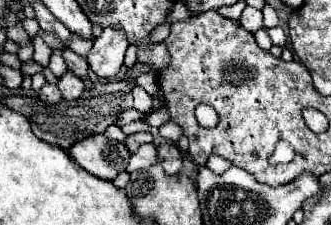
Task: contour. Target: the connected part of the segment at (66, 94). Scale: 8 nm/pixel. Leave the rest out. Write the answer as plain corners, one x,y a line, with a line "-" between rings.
67,71
61,79
59,79
59,89
61,89
61,95
63,95
63,99
67,99
67,101
73,101
73,99
79,99
81,97
81,93
85,91
85,87
83,87
83,81
79,79
79,77
75,77
71,71

